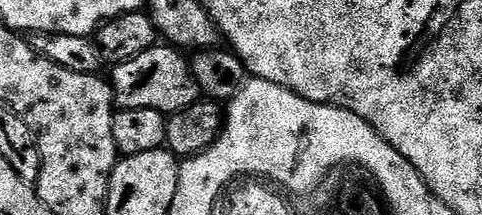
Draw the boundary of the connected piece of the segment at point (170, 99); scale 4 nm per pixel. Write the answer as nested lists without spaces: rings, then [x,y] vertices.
[[[157,44],[152,49],[111,67],[111,101],[120,110],[156,110],[165,116],[193,105],[192,82],[188,79],[184,58],[180,54],[183,53],[171,44]]]

